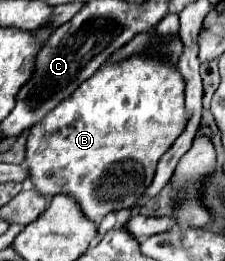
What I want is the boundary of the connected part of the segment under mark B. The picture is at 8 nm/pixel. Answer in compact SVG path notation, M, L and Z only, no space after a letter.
M137 54L120 63L106 63L32 127L26 149L30 181L46 197L58 193L72 195L92 221L100 221L110 211L128 211L152 181L158 159L184 131L188 117L190 113L184 107L184 79L168 59Z

